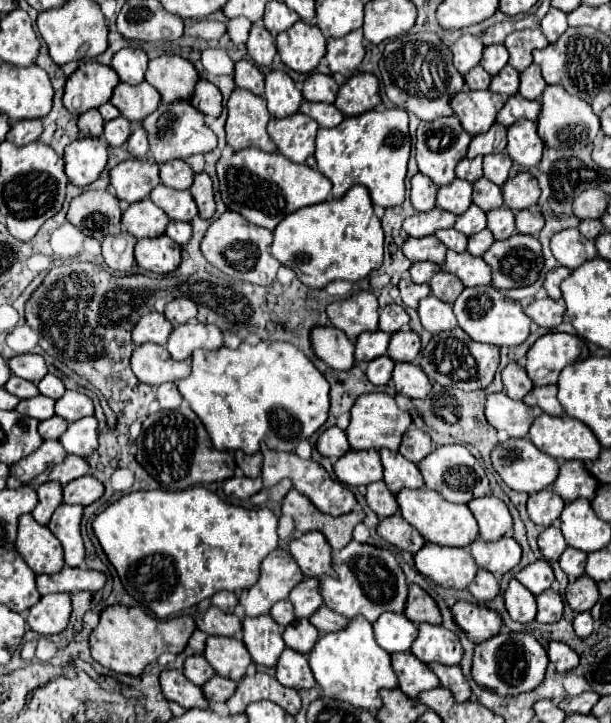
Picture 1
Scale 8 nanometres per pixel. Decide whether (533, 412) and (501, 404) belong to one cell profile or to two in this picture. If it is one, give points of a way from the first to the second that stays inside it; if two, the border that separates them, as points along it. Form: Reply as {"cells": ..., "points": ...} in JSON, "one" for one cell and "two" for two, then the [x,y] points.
{"cells":"one","points":[[522,414]]}

